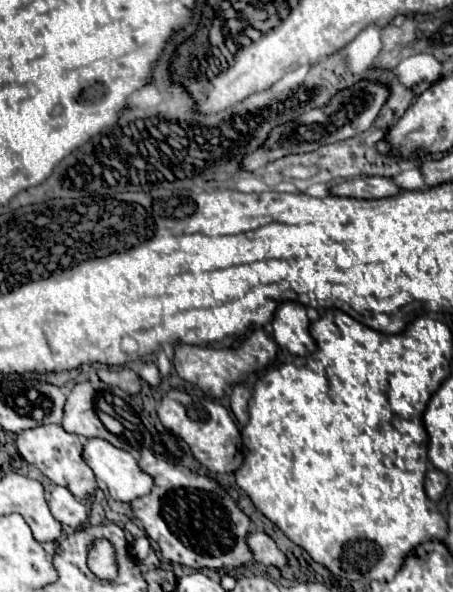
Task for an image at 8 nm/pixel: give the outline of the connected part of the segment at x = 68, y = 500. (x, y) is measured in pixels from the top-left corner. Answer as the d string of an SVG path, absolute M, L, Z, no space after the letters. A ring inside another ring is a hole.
M54 486L50 496L50 510L56 520L62 524L68 524L72 528L78 528L88 518L86 506L64 486Z

